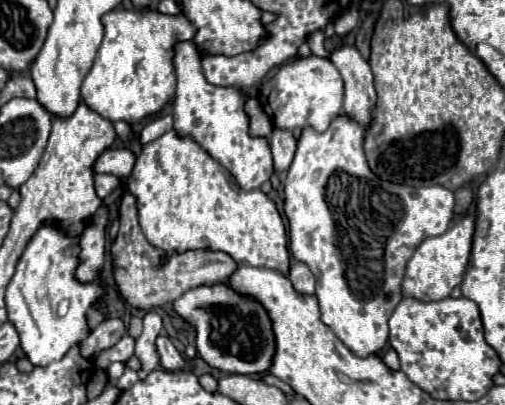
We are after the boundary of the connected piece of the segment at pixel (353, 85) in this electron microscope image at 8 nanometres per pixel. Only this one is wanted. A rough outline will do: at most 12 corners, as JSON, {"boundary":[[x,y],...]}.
{"boundary":[[352,45],[330,61],[344,79],[344,113],[368,125],[376,103],[368,61]]}

